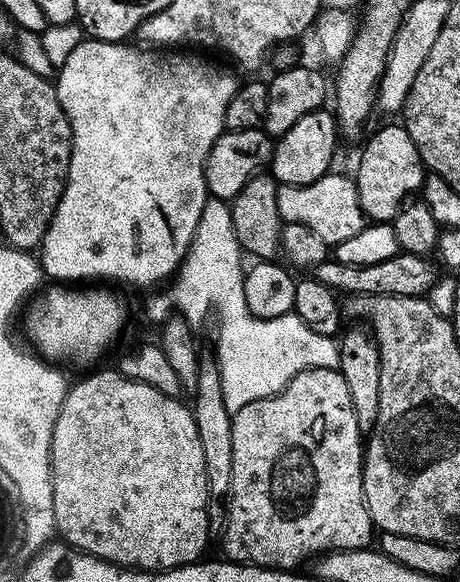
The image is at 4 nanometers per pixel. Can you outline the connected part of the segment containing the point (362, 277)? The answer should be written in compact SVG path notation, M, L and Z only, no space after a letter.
M398 251L391 259L383 259L383 263L371 263L371 267L341 265L335 259L326 259L322 265L317 266L315 276L328 289L345 295L370 293L372 297L379 295L425 297L438 283L439 272L437 273L437 269L439 270L438 262L432 256L424 257L423 255Z

